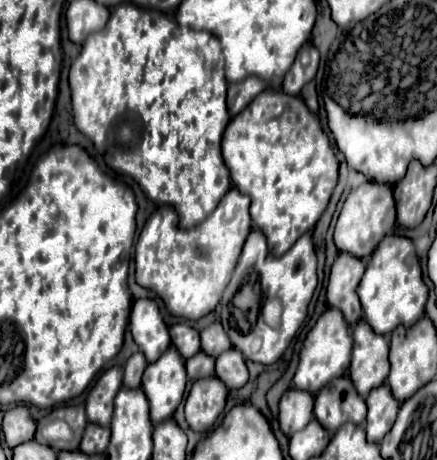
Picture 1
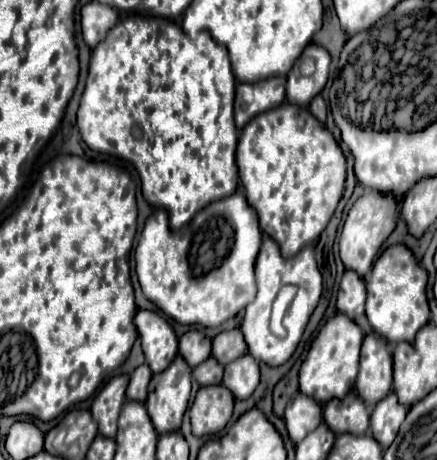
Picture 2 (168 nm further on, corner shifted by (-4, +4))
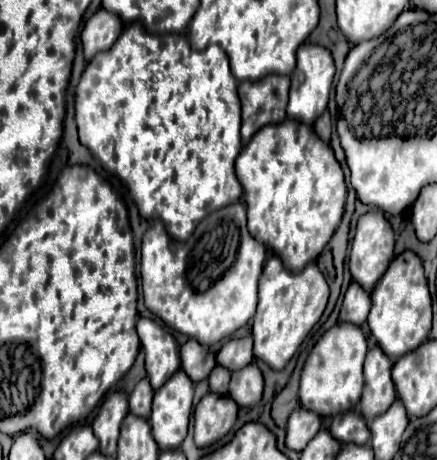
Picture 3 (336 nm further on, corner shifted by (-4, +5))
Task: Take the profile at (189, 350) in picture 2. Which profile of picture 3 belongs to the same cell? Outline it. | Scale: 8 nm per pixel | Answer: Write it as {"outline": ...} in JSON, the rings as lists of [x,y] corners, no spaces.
{"outline":[[[188,339],[180,347],[180,361],[186,375],[196,383],[210,375],[216,365],[216,355],[208,347],[196,343],[196,339]]]}

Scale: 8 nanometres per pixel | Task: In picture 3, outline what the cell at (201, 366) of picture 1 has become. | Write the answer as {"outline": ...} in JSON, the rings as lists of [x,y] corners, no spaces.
{"outline":[[[216,365],[212,369],[212,375],[208,375],[208,383],[210,383],[210,391],[224,395],[228,393],[228,381],[230,381],[230,371],[226,367]]]}

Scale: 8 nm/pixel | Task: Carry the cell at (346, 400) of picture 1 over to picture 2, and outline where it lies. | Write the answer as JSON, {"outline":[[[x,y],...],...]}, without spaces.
{"outline":[[[352,392],[346,398],[330,400],[324,406],[324,422],[332,428],[334,434],[366,434],[368,420],[370,412],[366,410],[366,404]]]}

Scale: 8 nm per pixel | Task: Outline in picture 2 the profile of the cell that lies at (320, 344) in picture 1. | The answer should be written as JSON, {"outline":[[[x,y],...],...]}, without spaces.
{"outline":[[[336,314],[330,318],[316,340],[312,342],[306,360],[300,368],[300,392],[310,396],[318,404],[326,404],[332,398],[344,398],[348,392],[354,390],[356,374],[358,374],[358,360],[360,360],[360,346],[364,334],[362,328],[344,314]]]}

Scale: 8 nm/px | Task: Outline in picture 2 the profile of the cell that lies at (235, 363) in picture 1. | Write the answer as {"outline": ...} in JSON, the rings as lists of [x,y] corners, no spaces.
{"outline":[[[250,354],[240,356],[232,364],[226,364],[224,370],[224,386],[234,394],[238,400],[246,400],[252,396],[260,382],[260,370],[256,360]]]}

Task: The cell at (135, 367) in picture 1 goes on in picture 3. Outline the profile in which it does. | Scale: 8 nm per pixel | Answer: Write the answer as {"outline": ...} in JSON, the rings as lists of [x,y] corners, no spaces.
{"outline":[[[144,377],[136,383],[132,395],[130,395],[130,413],[140,415],[140,417],[148,417],[150,411],[150,403],[152,403],[152,395],[154,389],[150,385],[150,381]]]}

